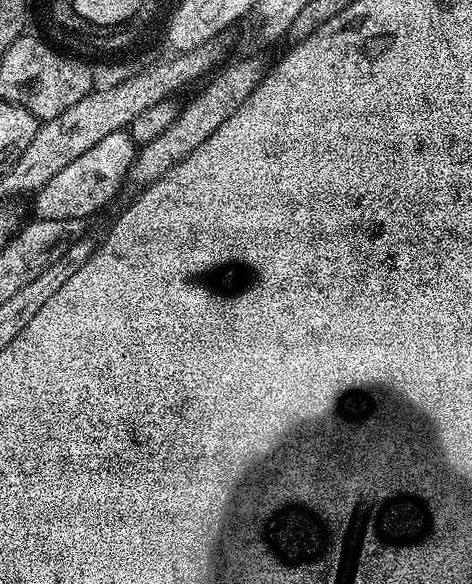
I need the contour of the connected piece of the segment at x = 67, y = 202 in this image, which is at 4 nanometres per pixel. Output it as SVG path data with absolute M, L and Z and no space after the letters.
M127 131L108 134L106 138L102 138L102 142L98 142L98 146L90 146L86 154L70 162L66 170L58 170L58 174L54 174L50 182L43 184L34 193L35 215L42 220L61 220L63 217L84 220L94 215L103 206L104 200L113 198L120 183L123 185L127 181L137 151L138 145Z

